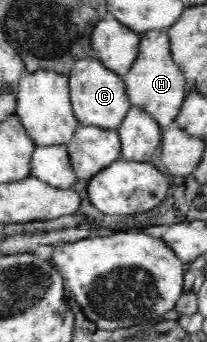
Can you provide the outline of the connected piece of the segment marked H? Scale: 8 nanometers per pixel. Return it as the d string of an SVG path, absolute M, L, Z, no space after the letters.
M153 29L141 34L137 59L133 61L133 67L130 67L124 81L131 105L152 115L160 126L169 127L177 119L187 93L186 79L181 68L172 60L167 29Z

